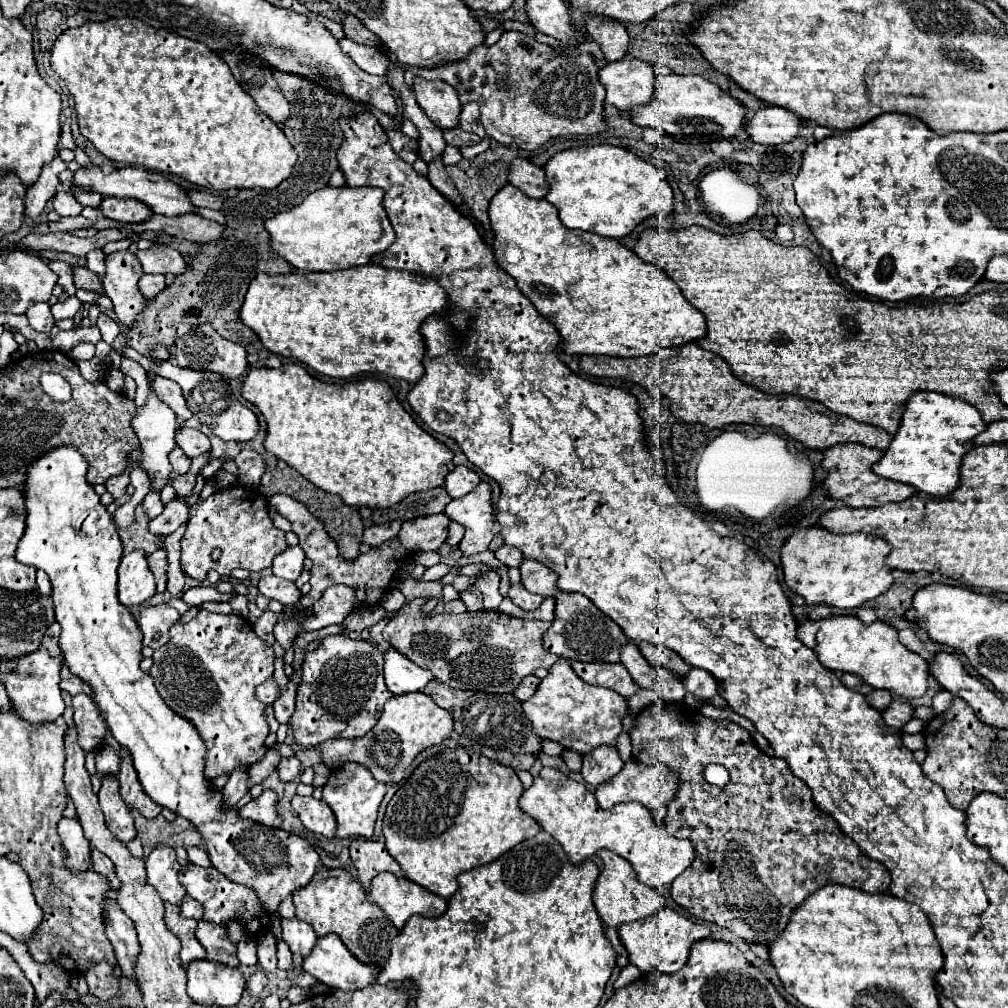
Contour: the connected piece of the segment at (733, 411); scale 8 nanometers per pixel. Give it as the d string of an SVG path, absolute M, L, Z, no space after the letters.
M686 343L686 345L680 345L680 347L668 347L664 351L664 357L658 357L658 355L648 355L648 357L638 357L638 359L626 359L626 357L608 357L608 355L598 355L598 357L592 357L592 355L584 355L580 359L580 369L588 375L594 375L594 377L622 377L622 379L628 379L628 381L634 381L638 385L642 385L652 399L662 399L666 401L670 413L674 417L678 417L680 421L686 421L686 423L702 423L706 427L718 427L722 429L724 425L730 425L730 423L750 423L750 425L764 425L764 427L780 427L784 429L792 439L800 441L802 445L810 447L810 449L828 449L832 445L838 445L838 443L862 443L862 445L868 445L868 447L876 447L880 451L886 451L890 441L892 441L892 435L882 431L882 429L876 429L868 423L860 423L856 419L850 419L846 415L838 415L830 409L826 409L824 405L816 403L816 401L810 401L810 399L804 399L804 397L796 397L796 395L764 395L762 391L750 387L750 385L744 385L740 379L736 379L728 367L728 363L718 357L716 353L712 351L706 351L702 347L698 347L696 343Z

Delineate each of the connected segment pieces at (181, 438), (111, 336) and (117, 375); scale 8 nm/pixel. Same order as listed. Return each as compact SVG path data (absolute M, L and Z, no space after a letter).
M182 427L176 431L176 445L190 457L198 457L202 453L208 453L212 449L212 443L208 439L208 435L204 435L202 431L190 429L190 427Z
M104 313L98 317L98 329L108 339L108 345L112 345L114 339L120 335L120 325L114 319L110 319L108 315L104 315Z
M108 369L105 376L105 382L110 390L121 392L124 387L124 374L118 369Z

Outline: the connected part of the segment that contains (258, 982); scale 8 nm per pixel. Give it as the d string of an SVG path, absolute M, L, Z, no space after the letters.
M258 969L258 971L254 971L252 975L250 975L250 979L248 979L248 995L250 997L258 997L264 988L266 987L266 983L268 983L268 977Z

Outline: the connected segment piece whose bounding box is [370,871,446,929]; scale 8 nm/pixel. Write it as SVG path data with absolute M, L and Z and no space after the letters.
M388 871L372 879L370 899L388 915L396 929L402 929L412 915L440 917L446 911L446 899Z

